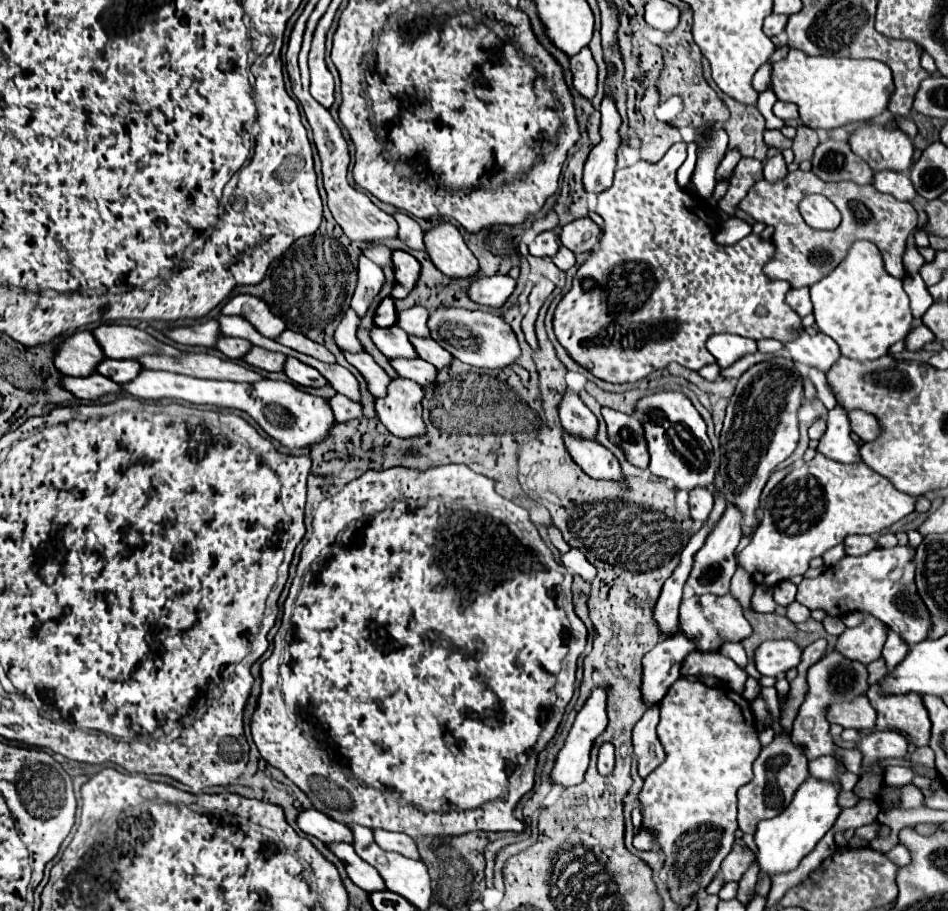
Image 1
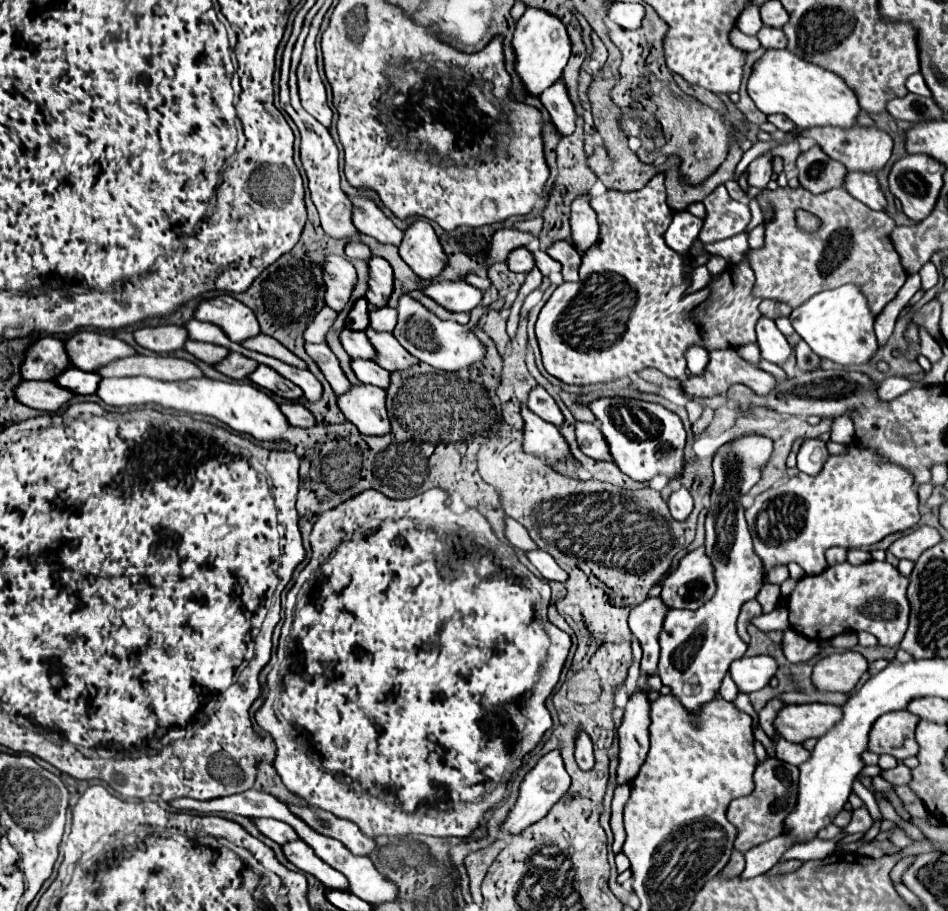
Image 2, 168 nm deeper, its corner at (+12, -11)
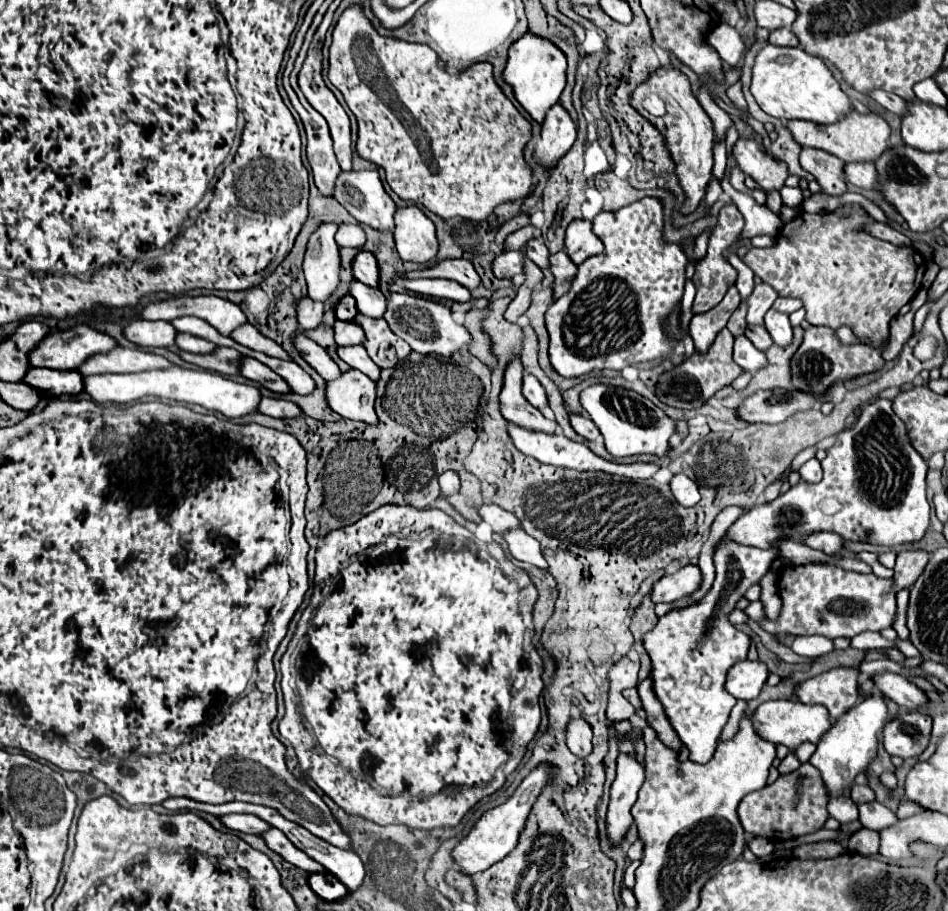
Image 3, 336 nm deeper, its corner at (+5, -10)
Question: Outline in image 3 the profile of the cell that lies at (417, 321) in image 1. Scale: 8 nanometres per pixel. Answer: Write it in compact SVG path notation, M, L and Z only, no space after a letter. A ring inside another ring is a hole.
M355 281L351 287L351 295L357 301L359 313L363 313L367 317L377 317L377 319L385 315L387 299L379 289L373 289L373 287L367 287L367 285Z

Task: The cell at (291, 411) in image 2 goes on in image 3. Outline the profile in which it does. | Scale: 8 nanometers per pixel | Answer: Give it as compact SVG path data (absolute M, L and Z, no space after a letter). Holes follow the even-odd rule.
M263 397L261 405L259 405L261 413L271 415L271 417L281 417L281 419L291 419L295 415L303 415L301 407L297 407L291 401L285 399L273 399L273 397Z

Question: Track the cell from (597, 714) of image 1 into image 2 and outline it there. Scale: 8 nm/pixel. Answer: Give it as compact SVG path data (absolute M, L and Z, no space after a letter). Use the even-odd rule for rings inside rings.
M552 750L550 754L542 756L538 760L538 764L524 776L522 784L520 784L520 792L518 792L518 800L512 806L512 810L508 812L508 816L504 818L504 824L500 826L502 832L506 834L520 834L522 830L526 830L530 824L538 822L540 818L544 818L548 814L548 810L552 808L552 804L556 804L556 800L560 800L560 796L570 788L570 776L564 768L562 756L558 750Z

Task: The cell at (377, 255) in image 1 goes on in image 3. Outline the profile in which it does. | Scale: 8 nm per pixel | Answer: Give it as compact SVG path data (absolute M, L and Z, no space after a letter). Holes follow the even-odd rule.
M341 225L335 235L339 247L357 247L361 249L365 245L365 233L359 225Z

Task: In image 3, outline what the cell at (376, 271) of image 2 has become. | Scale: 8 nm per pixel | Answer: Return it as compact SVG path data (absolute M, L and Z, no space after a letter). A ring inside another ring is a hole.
M361 251L355 261L353 261L353 275L357 281L369 285L369 287L379 287L379 265L375 255Z

